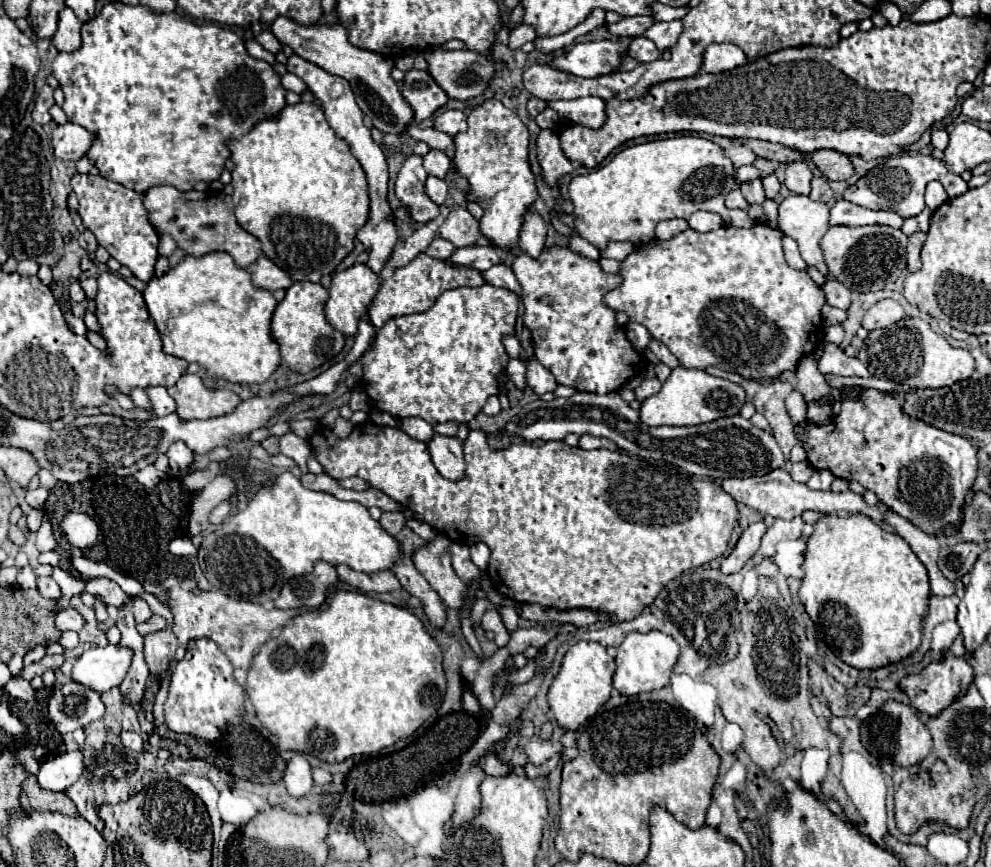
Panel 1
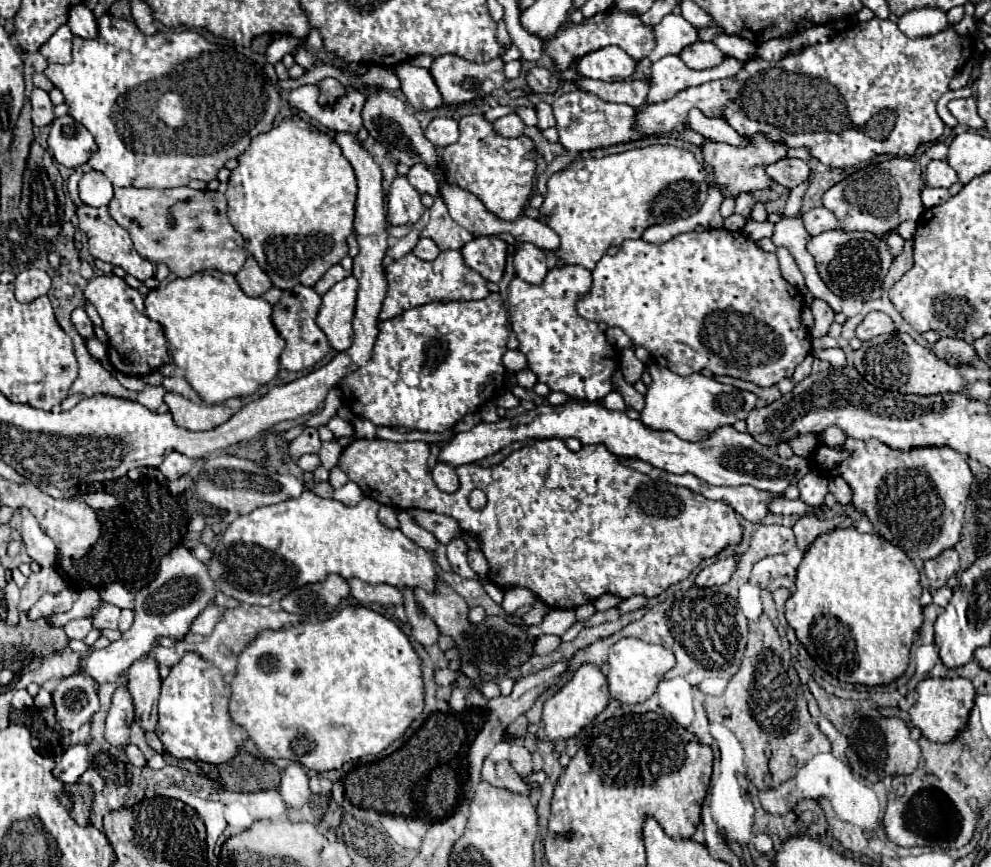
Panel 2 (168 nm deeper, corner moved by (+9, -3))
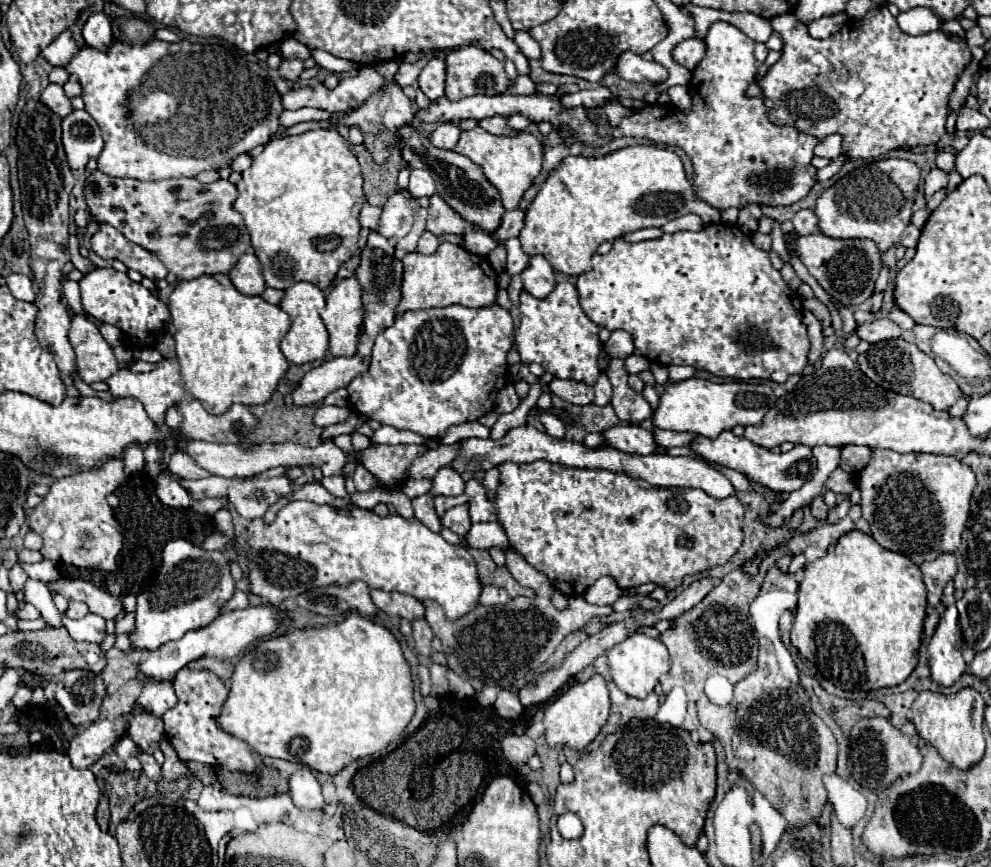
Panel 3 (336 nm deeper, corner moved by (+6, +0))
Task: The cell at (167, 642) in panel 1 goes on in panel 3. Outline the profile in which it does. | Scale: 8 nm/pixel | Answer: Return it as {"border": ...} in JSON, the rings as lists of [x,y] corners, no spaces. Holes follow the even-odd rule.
{"border":[[[137,712],[131,718],[129,734],[133,736],[133,742],[137,744],[139,752],[145,752],[151,744],[157,744],[159,740],[165,738],[163,732],[163,720],[147,714],[147,712]]]}

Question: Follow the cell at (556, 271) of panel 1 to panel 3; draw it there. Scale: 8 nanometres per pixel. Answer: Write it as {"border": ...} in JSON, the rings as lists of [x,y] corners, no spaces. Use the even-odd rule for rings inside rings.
{"border":[[[561,282],[545,298],[537,300],[531,294],[521,294],[521,324],[515,332],[515,346],[521,356],[521,362],[537,362],[545,372],[555,374],[557,378],[577,380],[595,384],[601,368],[597,364],[599,356],[599,326],[581,310],[577,288],[569,282]]]}

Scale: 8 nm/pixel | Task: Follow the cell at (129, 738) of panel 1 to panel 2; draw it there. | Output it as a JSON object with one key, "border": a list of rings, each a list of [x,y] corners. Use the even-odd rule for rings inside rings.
{"border":[[[128,743],[128,745],[124,747],[124,751],[126,751],[126,755],[128,755],[128,759],[130,759],[132,765],[146,765],[146,759],[144,759],[142,751],[140,751],[136,745]]]}

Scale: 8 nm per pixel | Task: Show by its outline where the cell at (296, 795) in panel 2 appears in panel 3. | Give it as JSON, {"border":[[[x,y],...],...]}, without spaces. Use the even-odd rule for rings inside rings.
{"border":[[[309,766],[299,768],[289,778],[289,796],[293,798],[295,806],[303,810],[323,810],[325,806],[321,784]]]}

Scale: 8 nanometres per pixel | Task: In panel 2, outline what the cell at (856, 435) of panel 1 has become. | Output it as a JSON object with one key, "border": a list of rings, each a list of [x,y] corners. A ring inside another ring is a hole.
{"border":[[[846,437],[838,449],[818,445],[810,461],[826,479],[842,477],[854,493],[854,507],[860,507],[872,525],[880,529],[880,535],[904,549],[910,559],[932,559],[960,539],[964,507],[974,477],[964,455],[952,447],[894,451],[878,439],[856,441]]]}

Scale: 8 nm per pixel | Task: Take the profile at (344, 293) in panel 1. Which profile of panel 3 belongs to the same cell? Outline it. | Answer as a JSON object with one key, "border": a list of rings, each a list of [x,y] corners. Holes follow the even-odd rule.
{"border":[[[355,278],[341,280],[331,288],[321,318],[329,332],[331,356],[355,356],[363,320],[361,286]]]}

